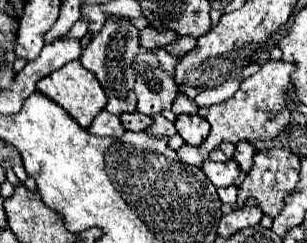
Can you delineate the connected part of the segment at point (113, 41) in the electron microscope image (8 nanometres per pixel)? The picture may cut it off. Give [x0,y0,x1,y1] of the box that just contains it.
[81,16,141,114]

